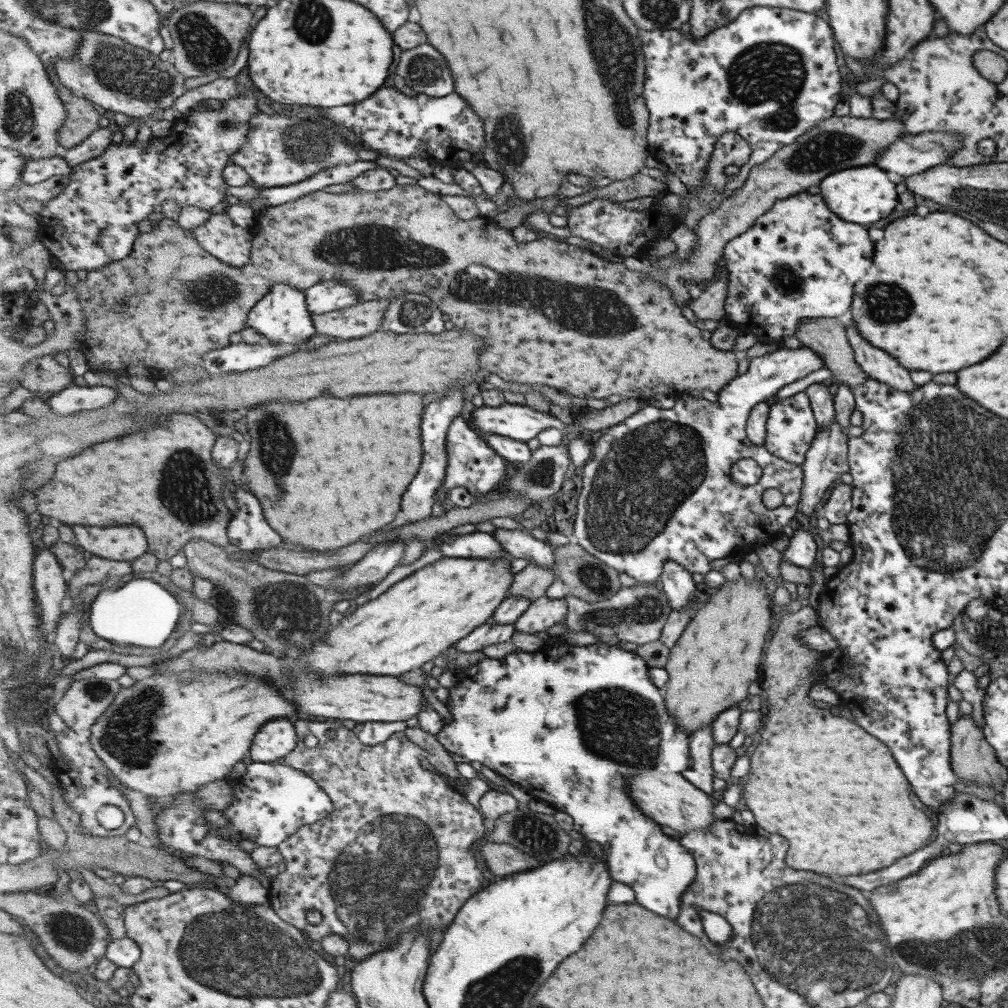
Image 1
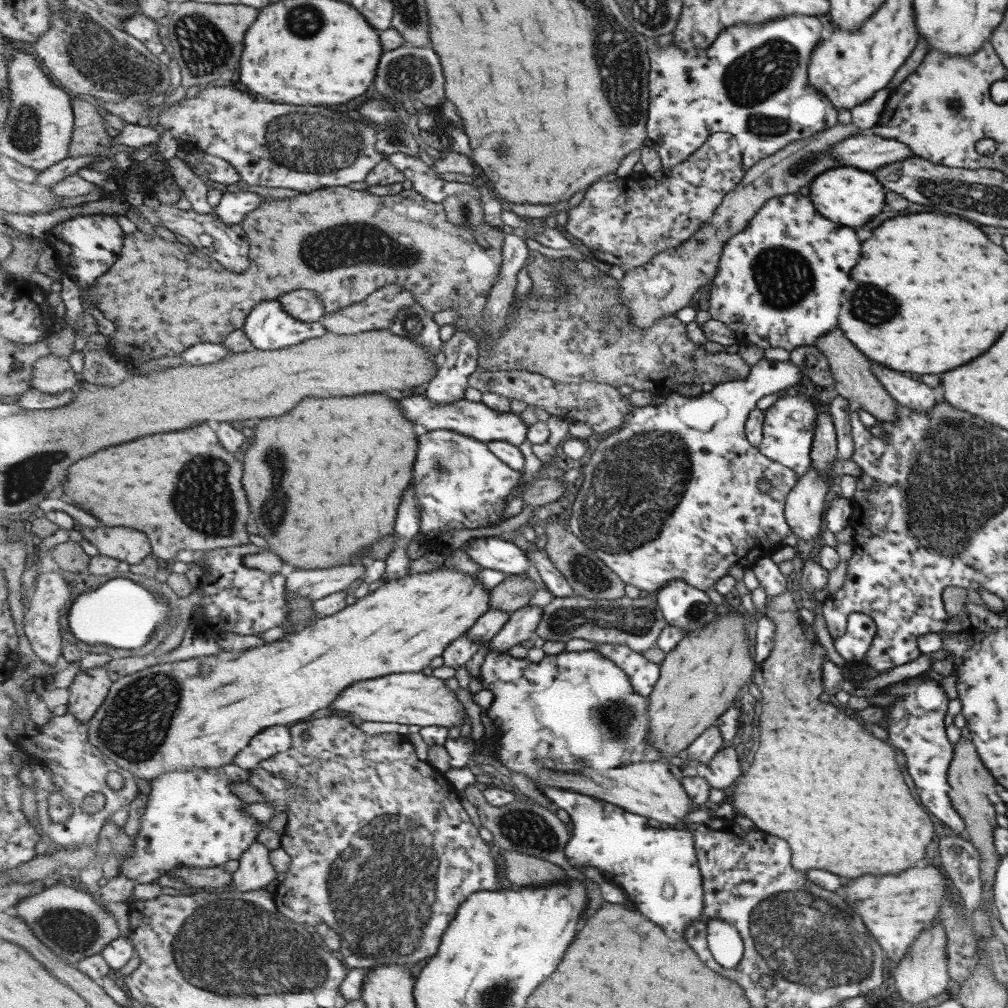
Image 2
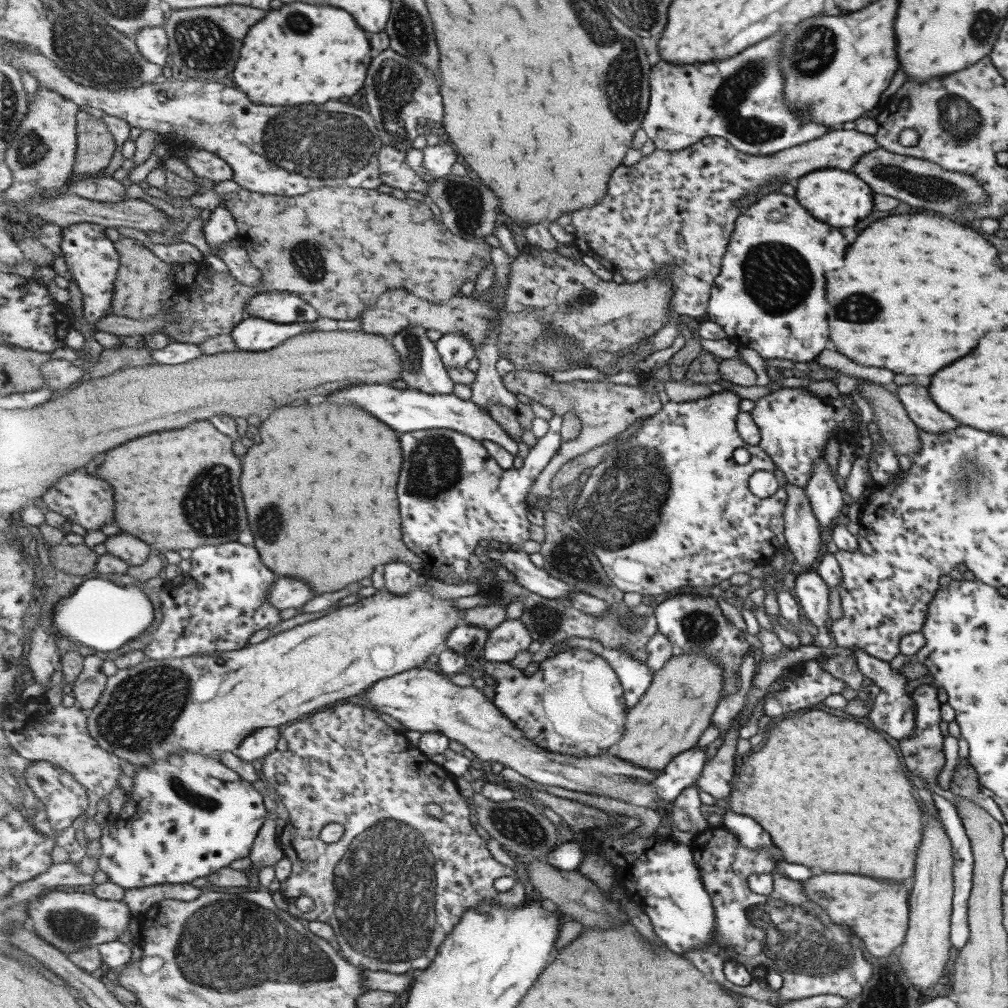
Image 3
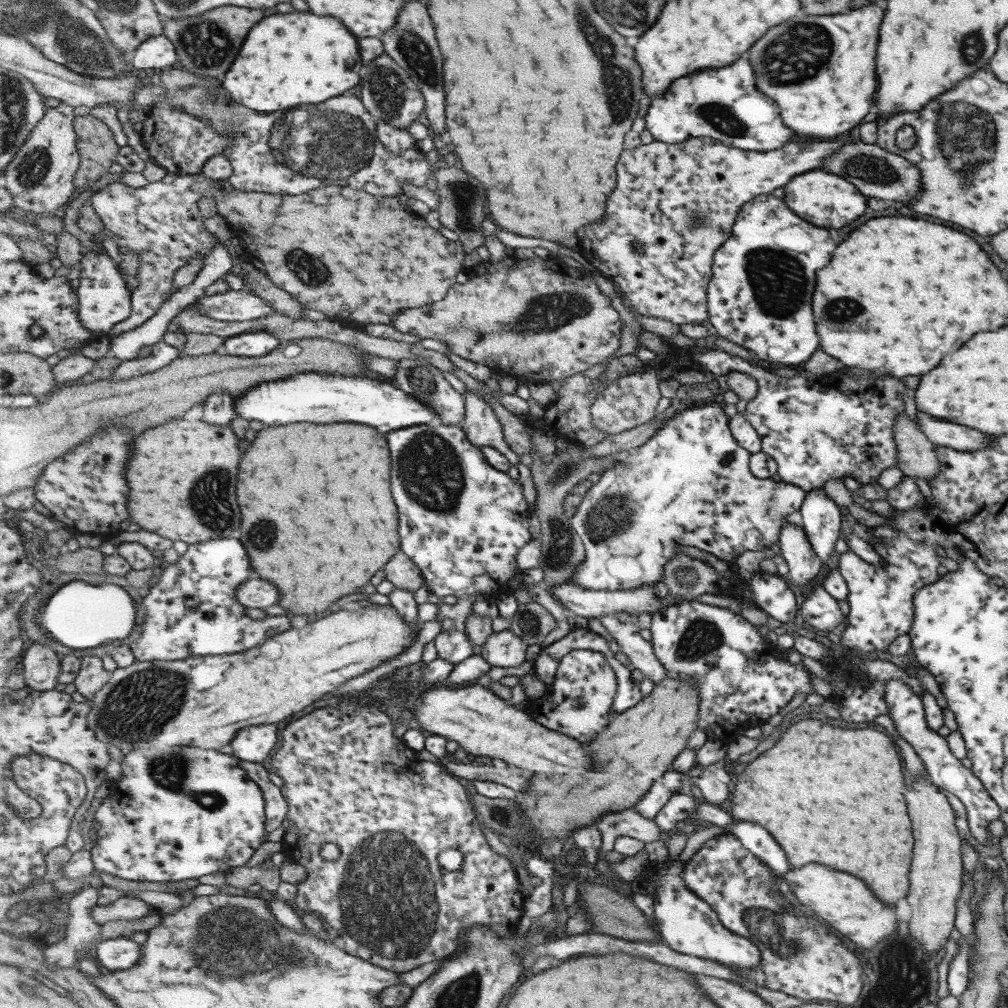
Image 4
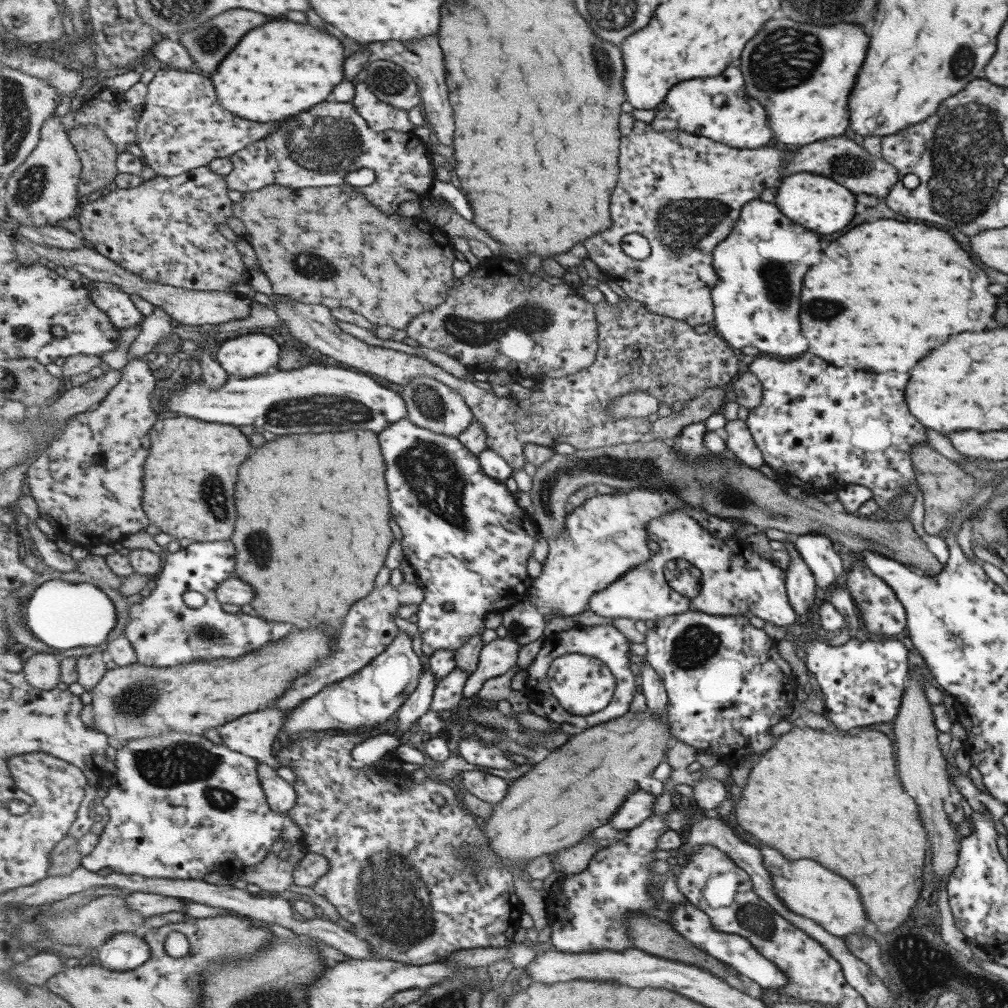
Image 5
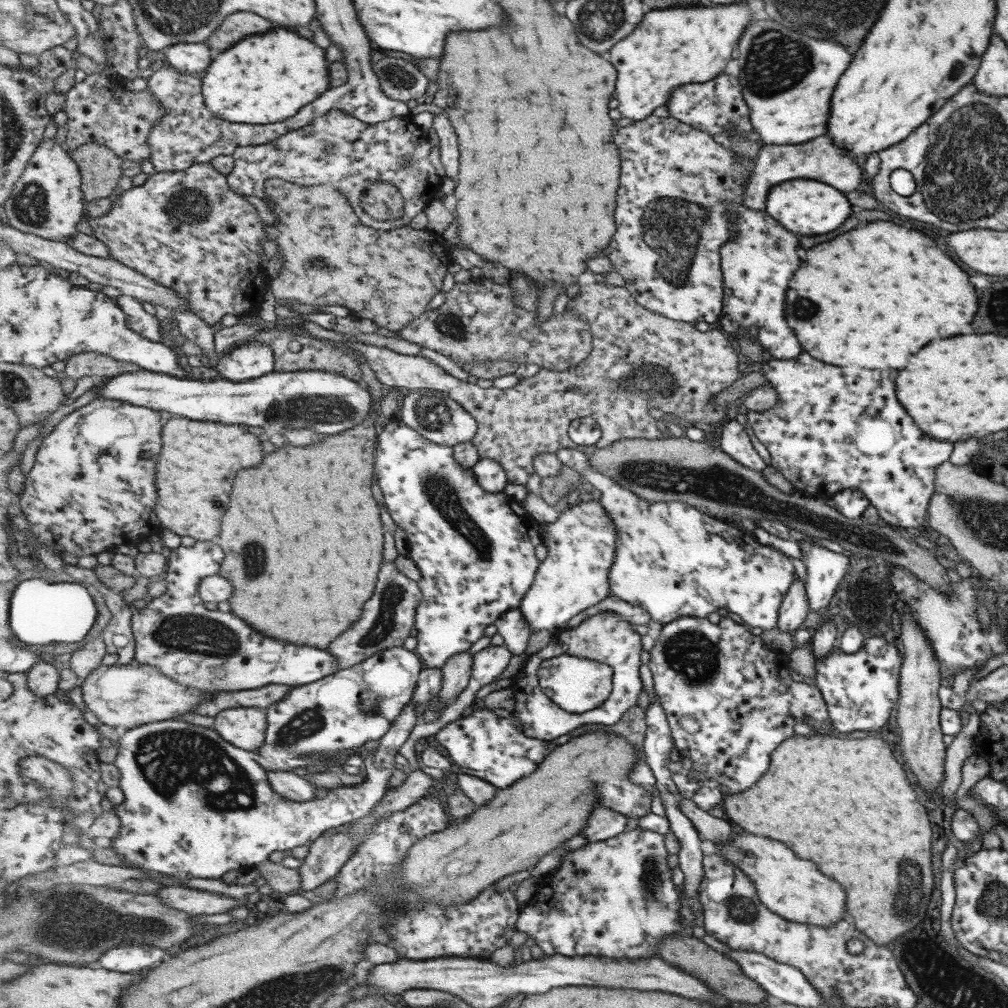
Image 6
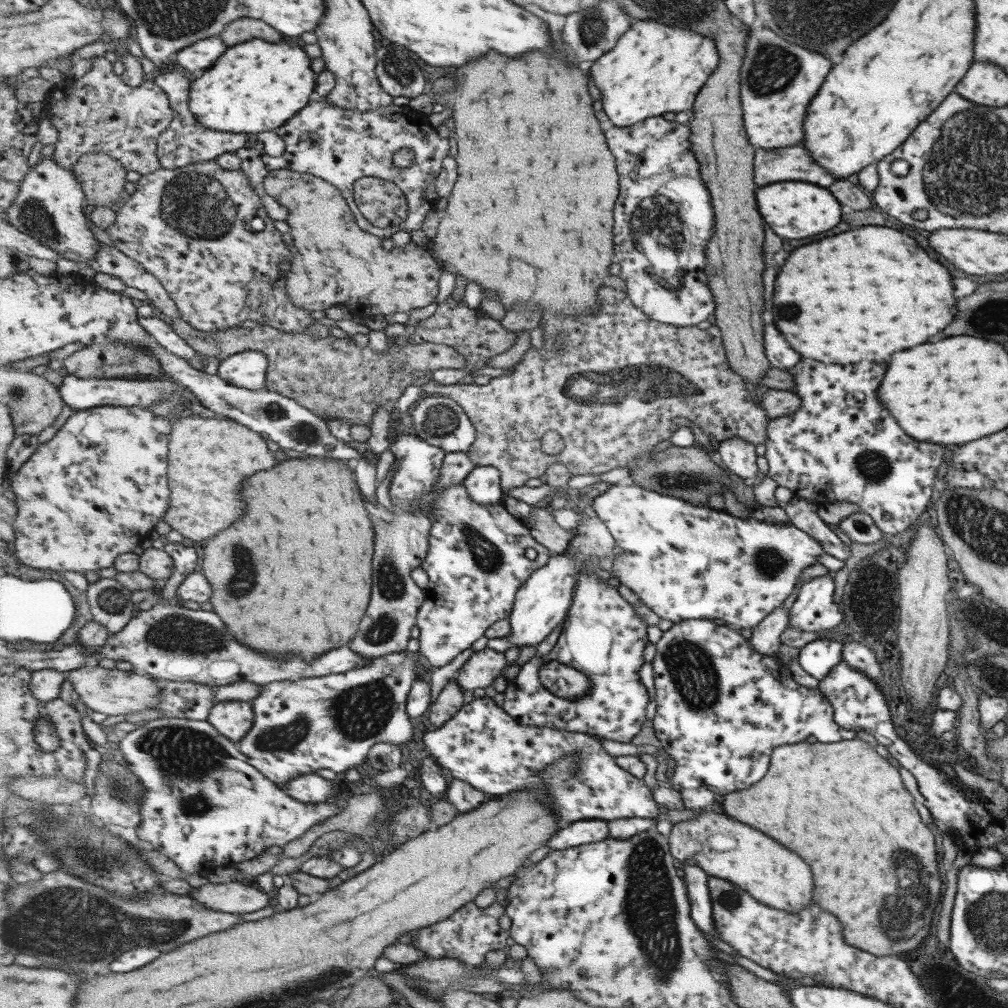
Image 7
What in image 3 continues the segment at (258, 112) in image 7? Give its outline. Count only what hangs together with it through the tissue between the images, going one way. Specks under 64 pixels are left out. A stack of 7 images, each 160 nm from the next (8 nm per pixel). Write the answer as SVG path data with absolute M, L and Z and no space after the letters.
M293 2L269 12L261 24L253 26L253 32L245 38L233 80L255 104L325 104L359 94L373 60L371 52L365 30L349 12Z

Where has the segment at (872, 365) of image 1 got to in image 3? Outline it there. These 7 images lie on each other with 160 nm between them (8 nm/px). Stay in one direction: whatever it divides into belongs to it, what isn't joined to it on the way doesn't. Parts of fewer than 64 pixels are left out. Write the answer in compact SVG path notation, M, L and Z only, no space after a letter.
M919 384L897 385L897 398L905 409L906 415L917 428L933 434L942 435L957 426L951 416L941 412L927 394L927 388Z

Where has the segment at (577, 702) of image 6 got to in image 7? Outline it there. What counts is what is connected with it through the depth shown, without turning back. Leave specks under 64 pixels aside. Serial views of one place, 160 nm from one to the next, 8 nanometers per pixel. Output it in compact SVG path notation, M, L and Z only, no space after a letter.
M559 661L548 662L540 670L542 685L555 694L555 697L577 701L592 689L593 684L583 672Z

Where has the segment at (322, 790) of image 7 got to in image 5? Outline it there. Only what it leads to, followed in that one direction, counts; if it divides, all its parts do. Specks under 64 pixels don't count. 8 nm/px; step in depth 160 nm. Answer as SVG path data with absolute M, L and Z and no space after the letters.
M259 764L259 775L270 807L277 812L287 812L297 804L298 794L293 783L276 773L277 769L269 764Z

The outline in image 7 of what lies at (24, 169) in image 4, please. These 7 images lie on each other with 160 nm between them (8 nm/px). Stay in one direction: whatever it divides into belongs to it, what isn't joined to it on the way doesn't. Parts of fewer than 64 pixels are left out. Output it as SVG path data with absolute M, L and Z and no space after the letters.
M53 156L43 157L24 178L20 195L4 216L29 239L40 240L65 259L91 265L91 260L97 260L101 242L93 233L89 212L83 212L83 206L88 206L86 195L74 171L63 168Z

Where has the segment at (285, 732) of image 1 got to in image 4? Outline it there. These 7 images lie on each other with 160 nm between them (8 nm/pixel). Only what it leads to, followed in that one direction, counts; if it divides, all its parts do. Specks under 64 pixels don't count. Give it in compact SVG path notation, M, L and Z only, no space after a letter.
M263 724L263 726L249 726L239 732L235 738L234 756L240 757L241 761L268 764L279 742L276 724Z

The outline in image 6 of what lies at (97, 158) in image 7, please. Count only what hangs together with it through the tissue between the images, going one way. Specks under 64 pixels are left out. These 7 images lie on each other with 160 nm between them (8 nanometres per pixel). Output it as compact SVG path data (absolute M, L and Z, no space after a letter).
M87 143L71 152L83 175L84 199L89 202L111 198L124 175L124 160L108 146Z

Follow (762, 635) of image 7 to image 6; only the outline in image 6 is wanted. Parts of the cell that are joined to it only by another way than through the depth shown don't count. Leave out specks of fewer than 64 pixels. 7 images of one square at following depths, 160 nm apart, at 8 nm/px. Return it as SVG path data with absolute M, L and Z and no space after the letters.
M797 579L789 586L788 594L780 603L779 618L776 622L777 630L792 634L797 628L802 627L803 620L809 611L811 610L808 607L804 581Z

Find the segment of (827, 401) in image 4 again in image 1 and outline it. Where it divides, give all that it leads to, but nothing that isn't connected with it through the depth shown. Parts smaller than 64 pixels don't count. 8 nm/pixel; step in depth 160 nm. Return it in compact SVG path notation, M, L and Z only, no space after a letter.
M803 391L798 392L768 405L763 446L777 459L801 466L804 463L804 456L816 436L817 426L808 395Z

